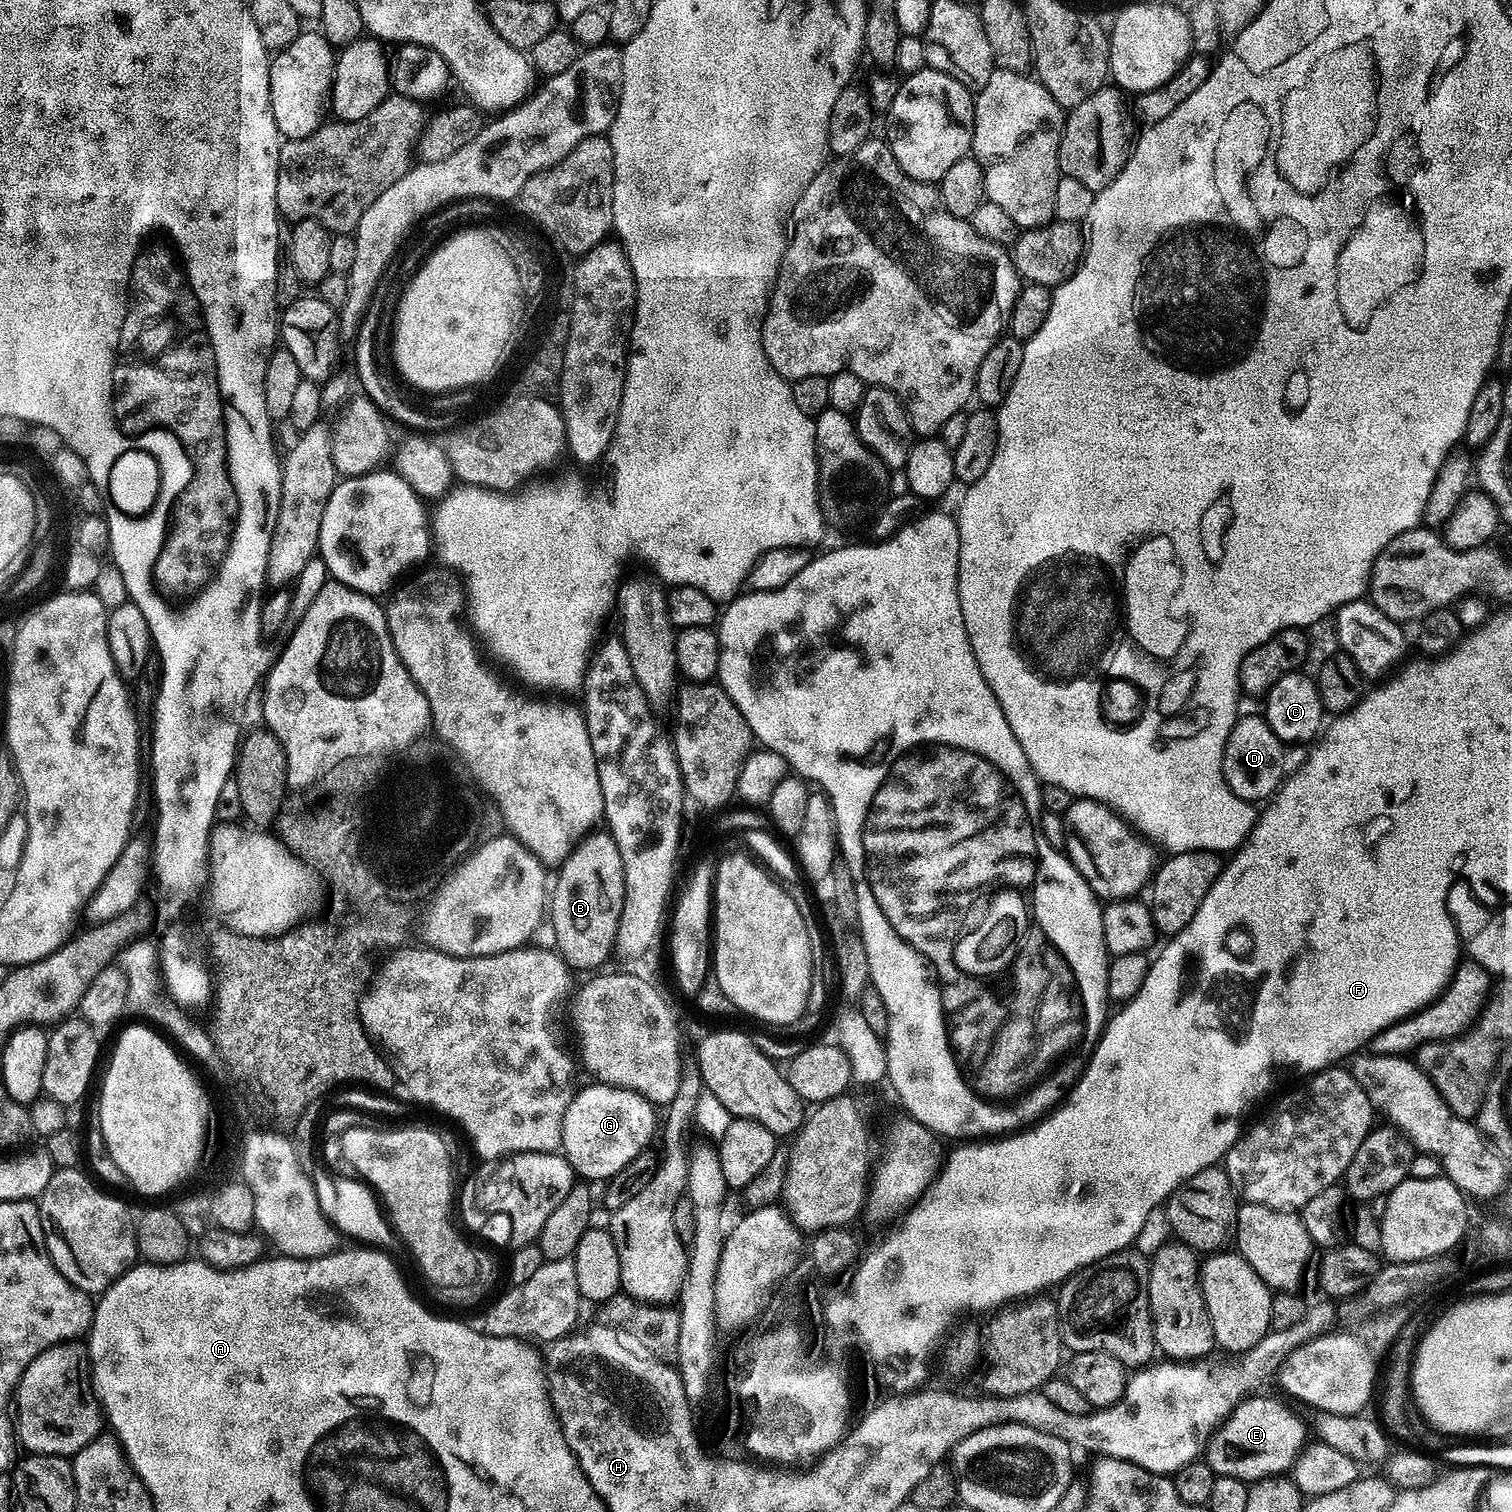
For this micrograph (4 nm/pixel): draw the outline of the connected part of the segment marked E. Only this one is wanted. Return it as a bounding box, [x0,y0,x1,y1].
[1206,1394,1304,1482]

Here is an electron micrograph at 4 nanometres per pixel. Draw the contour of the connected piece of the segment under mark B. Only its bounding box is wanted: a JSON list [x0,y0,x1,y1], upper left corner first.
[550,830,626,973]

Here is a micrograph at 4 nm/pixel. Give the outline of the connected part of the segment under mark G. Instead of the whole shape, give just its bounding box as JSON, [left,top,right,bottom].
[560,1082,658,1182]

